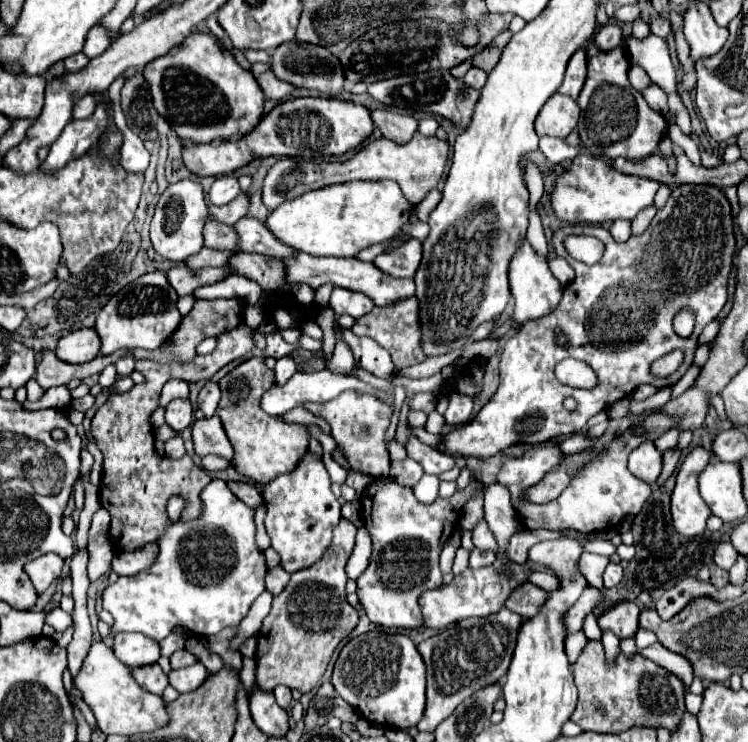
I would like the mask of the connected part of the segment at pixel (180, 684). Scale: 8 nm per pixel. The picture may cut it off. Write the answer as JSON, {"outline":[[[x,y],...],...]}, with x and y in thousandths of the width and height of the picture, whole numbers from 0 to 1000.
{"outline":[[[267,894],[257,896],[257,899],[246,899],[246,902],[238,902],[238,904],[230,904],[225,910],[227,915],[227,923],[238,931],[238,934],[254,934],[259,929],[265,929],[270,923],[270,918],[275,918],[278,907],[275,907],[275,899],[270,899]]]}

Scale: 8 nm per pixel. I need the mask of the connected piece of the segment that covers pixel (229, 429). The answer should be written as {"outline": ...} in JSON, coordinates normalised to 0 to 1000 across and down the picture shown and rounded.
{"outline":[[[334,481],[294,511],[297,540],[289,554],[316,608],[310,627],[324,640],[348,651],[361,651],[377,637],[390,637],[398,629],[398,621],[409,613],[414,594],[406,573],[382,573],[372,562],[350,557],[345,535],[353,530],[350,522],[364,522],[364,516],[366,500],[353,495],[353,481]]]}

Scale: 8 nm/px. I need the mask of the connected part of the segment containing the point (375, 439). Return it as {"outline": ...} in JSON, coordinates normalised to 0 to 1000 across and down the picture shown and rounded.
{"outline":[[[468,524],[439,543],[409,543],[404,549],[441,573],[441,584],[471,632],[492,637],[503,646],[519,643],[521,619],[519,619],[519,605],[513,600],[513,584],[524,562],[524,549],[519,543],[503,538],[500,532],[479,530]]]}

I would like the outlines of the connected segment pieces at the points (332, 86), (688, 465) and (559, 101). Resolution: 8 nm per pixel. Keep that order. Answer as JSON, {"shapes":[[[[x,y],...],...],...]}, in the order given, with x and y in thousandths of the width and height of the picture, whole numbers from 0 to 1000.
{"shapes":[[[[398,55],[377,58],[364,74],[364,93],[372,106],[390,112],[393,117],[406,117],[441,131],[449,131],[463,112],[463,101],[455,82],[428,61],[414,61],[414,58],[398,58]]],[[[930,602],[917,613],[909,627],[904,656],[898,662],[898,708],[914,724],[939,721],[944,713],[944,699],[949,697],[947,681],[933,664],[933,637],[949,624],[952,611]]],[[[743,125],[730,136],[725,152],[717,158],[717,179],[719,185],[743,185],[757,187],[770,166],[773,166],[773,142],[765,131]]]]}

